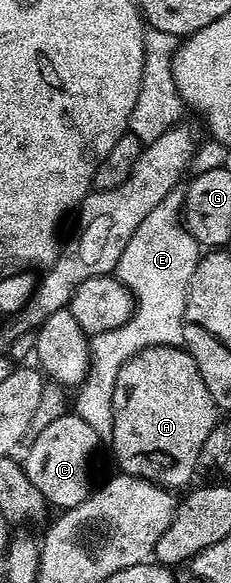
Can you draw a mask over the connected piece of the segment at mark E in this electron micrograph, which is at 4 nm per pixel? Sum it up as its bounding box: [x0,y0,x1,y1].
[72,191,200,443]

